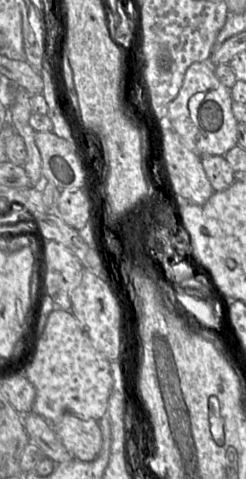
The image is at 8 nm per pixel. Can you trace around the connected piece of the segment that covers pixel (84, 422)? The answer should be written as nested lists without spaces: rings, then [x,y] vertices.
[[[64,414],[59,420],[50,423],[73,458],[91,462],[100,454],[102,434],[97,420]]]

